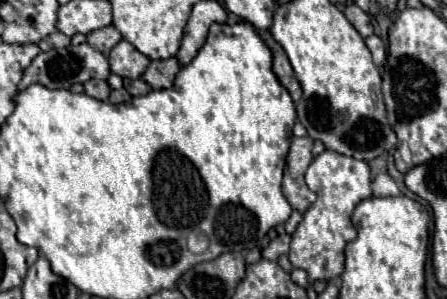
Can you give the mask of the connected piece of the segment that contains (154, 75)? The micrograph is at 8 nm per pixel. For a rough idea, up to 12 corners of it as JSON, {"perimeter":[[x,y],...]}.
{"perimeter":[[177,58],[153,60],[143,72],[151,88],[171,88]]}

